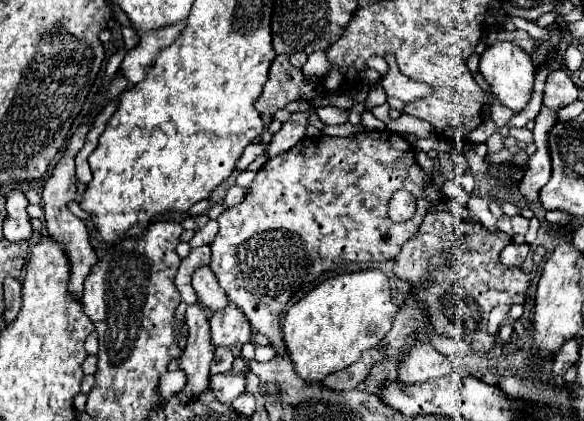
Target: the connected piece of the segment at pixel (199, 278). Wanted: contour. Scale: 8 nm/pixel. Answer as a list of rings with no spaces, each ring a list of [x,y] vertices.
[[[198,266],[196,272],[192,274],[192,286],[198,294],[200,304],[204,304],[210,310],[218,310],[224,308],[228,304],[226,294],[222,292],[214,272],[210,270],[210,266]]]

